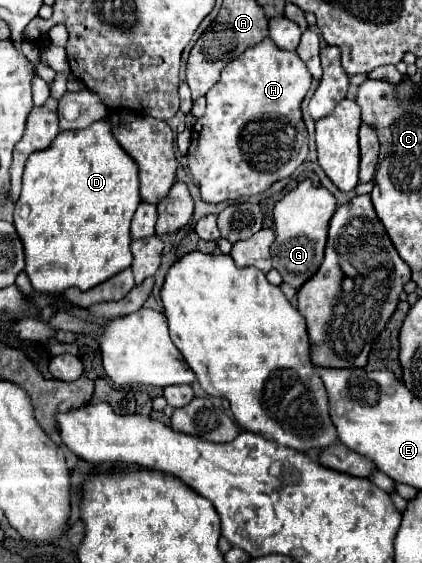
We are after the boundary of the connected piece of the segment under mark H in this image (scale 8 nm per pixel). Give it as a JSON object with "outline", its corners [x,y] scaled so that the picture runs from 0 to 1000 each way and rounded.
{"outline":[[[642,67],[585,85],[562,107],[528,121],[519,146],[491,163],[491,199],[457,220],[448,259],[448,302],[491,359],[562,355],[633,337],[666,316],[690,313],[727,281],[727,227],[713,206],[713,181],[737,153],[737,131],[704,92],[666,89]]]}

